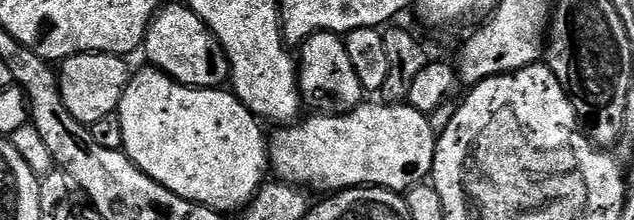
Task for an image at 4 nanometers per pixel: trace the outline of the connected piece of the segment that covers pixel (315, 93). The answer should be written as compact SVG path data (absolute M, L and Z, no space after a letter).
M316 33L299 46L297 63L297 87L301 91L301 100L310 110L321 115L352 113L363 104L366 91L355 75L355 66L351 64L351 55L347 55L345 37L339 33Z

